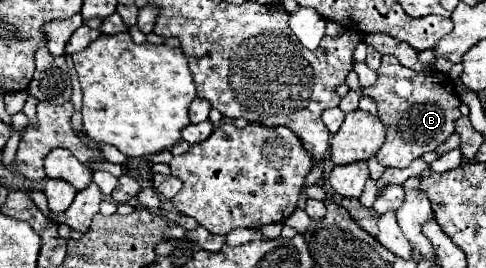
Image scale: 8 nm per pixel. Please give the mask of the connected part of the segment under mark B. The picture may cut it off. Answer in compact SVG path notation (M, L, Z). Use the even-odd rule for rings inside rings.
M383 56L383 64L377 70L377 82L373 86L361 88L359 92L350 90L341 98L339 108L346 114L358 109L358 100L362 96L369 96L375 100L379 110L377 116L385 126L387 136L375 158L379 160L379 164L387 168L407 168L425 152L433 152L455 132L455 122L461 116L459 112L461 100L445 74L413 72L401 66L393 56Z

